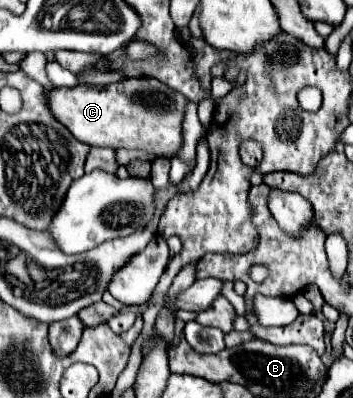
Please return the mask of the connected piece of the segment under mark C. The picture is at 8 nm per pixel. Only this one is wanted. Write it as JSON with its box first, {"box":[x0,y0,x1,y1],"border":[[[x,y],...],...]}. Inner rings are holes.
{"box":[47,77,189,159],"border":[[[131,77],[113,85],[77,85],[73,89],[47,91],[53,115],[91,147],[139,149],[149,155],[171,159],[183,147],[183,115],[189,99],[153,77]]]}

